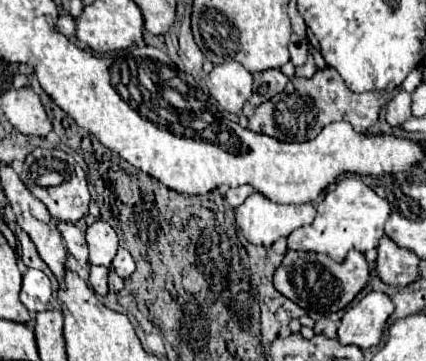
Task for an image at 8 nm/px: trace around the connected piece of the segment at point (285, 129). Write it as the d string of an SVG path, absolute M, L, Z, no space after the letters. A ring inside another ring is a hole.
M326 66L312 78L292 78L288 86L276 94L276 98L270 98L256 108L254 116L248 120L248 128L252 132L280 138L282 142L306 142L316 138L326 124L344 118L356 130L368 132L368 128L378 122L378 112L386 102L388 94L384 90L374 90L368 94L356 94L348 90L336 68Z

